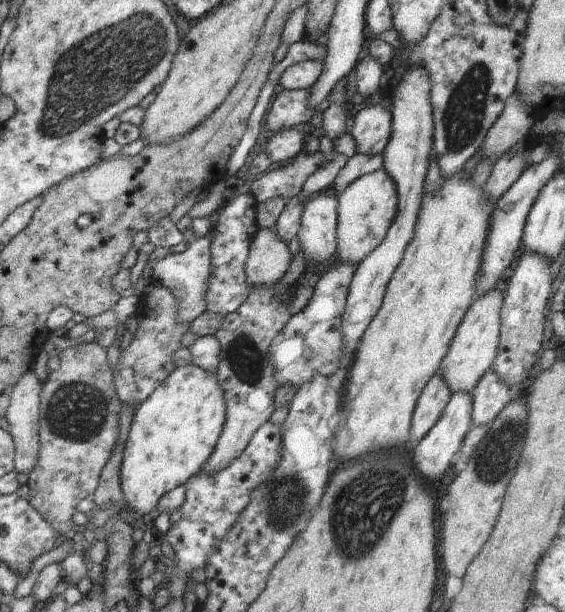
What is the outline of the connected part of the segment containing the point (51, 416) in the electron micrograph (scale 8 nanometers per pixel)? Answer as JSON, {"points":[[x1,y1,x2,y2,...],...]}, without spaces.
{"points":[[93,341,89,344,83,343,77,347,65,349,60,351,58,357,60,358,60,367,54,372,50,371,49,379,45,383,42,383,43,388,40,394,40,411,39,411,39,450,38,457,36,460,35,468,28,473,23,481,26,482,29,493,28,500,26,500,39,514,44,521,47,521,55,533,60,535,71,536,78,528,72,521,72,515,76,513,76,505,82,501,82,499,91,498,93,493,99,484,99,479,106,463,113,454,113,449,118,443,120,435,120,424,119,424,119,412,121,411,121,401,118,399,115,387,114,387,114,376,113,368,108,365,107,348,103,348,100,344]]}

